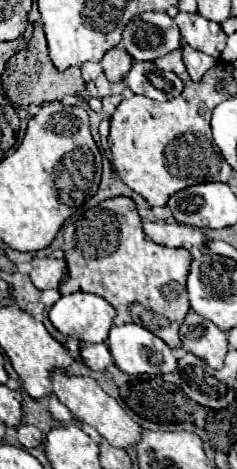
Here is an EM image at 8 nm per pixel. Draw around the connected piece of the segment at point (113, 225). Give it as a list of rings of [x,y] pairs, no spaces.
[[[109,198],[101,202],[99,206],[87,210],[75,224],[69,224],[63,232],[65,244],[65,262],[67,262],[67,280],[59,286],[61,294],[73,294],[73,292],[89,292],[105,298],[115,310],[115,324],[139,324],[147,330],[151,330],[155,336],[163,338],[167,346],[177,348],[181,346],[179,340],[179,326],[185,320],[189,312],[189,298],[185,288],[185,278],[191,264],[191,254],[185,248],[167,248],[151,242],[143,228],[141,218],[137,214],[137,206],[131,198]]]

